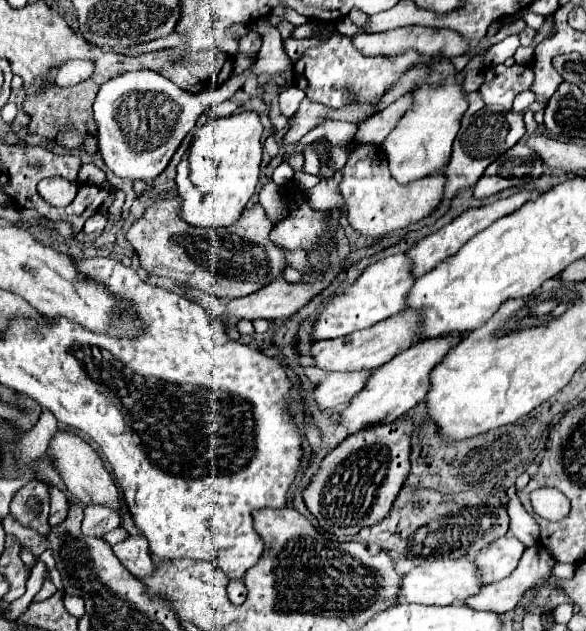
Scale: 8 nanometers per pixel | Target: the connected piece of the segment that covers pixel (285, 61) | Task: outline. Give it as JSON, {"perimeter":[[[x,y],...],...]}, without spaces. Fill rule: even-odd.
{"perimeter":[[[267,18],[257,20],[253,26],[253,30],[257,30],[263,36],[263,46],[259,50],[259,60],[255,62],[253,70],[257,74],[283,74],[287,70],[293,68],[293,60],[287,56],[285,48],[283,48],[283,40],[279,36],[279,30],[273,28]]]}

